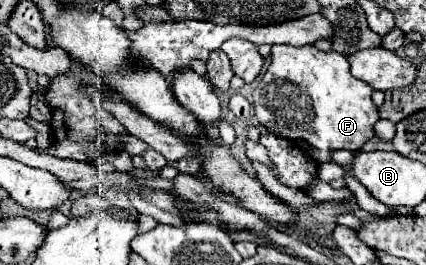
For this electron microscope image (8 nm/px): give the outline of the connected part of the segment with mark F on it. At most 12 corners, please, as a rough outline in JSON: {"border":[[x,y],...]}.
{"border":[[272,46],[252,98],[312,158],[362,150],[380,120],[346,56]]}

